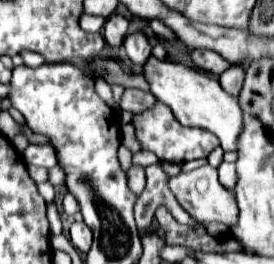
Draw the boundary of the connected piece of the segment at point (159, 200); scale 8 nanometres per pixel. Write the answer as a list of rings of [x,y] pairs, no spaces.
[[[160,163],[146,167],[146,189],[138,197],[134,207],[134,217],[140,233],[146,233],[150,229],[150,221],[154,219],[154,211],[158,205],[166,205],[178,223],[196,225],[196,221],[178,205],[174,195],[168,191],[168,179],[170,177]]]

